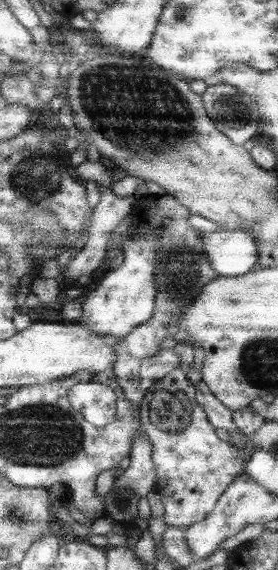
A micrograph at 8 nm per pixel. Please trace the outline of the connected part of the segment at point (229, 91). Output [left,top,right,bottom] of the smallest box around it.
[201,84,259,146]

